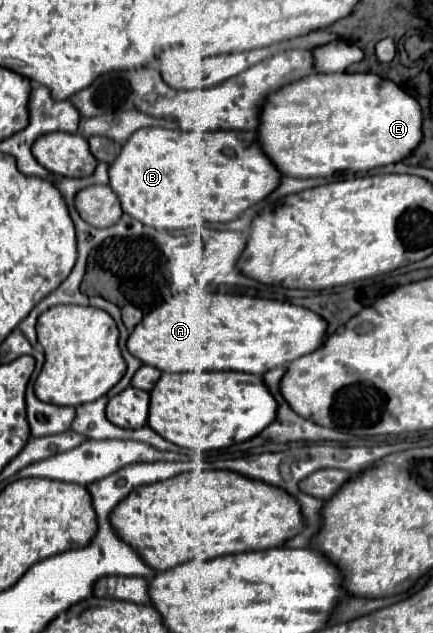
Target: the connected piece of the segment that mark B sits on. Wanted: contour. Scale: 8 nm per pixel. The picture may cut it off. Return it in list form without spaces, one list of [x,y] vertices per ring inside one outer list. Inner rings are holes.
[[[144,127],[130,135],[120,155],[108,169],[110,187],[118,195],[122,211],[154,229],[188,229],[198,221],[234,221],[250,205],[262,201],[280,183],[280,171],[262,153],[258,135],[252,131],[180,131]]]

